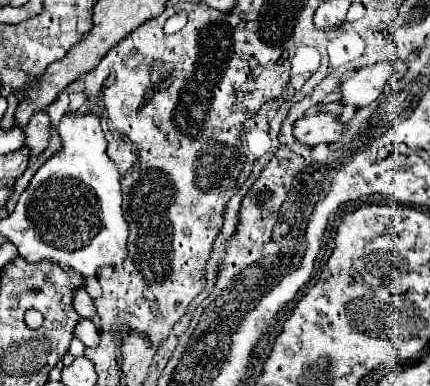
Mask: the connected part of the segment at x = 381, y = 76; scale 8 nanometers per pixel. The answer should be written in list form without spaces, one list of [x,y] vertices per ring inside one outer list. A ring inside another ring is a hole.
[[[380,62],[380,64],[358,68],[354,72],[354,76],[346,78],[340,84],[340,102],[352,104],[356,108],[368,106],[382,94],[386,82],[394,76],[394,70],[398,74],[402,74],[406,70],[406,66],[402,62],[398,62],[398,64]]]

